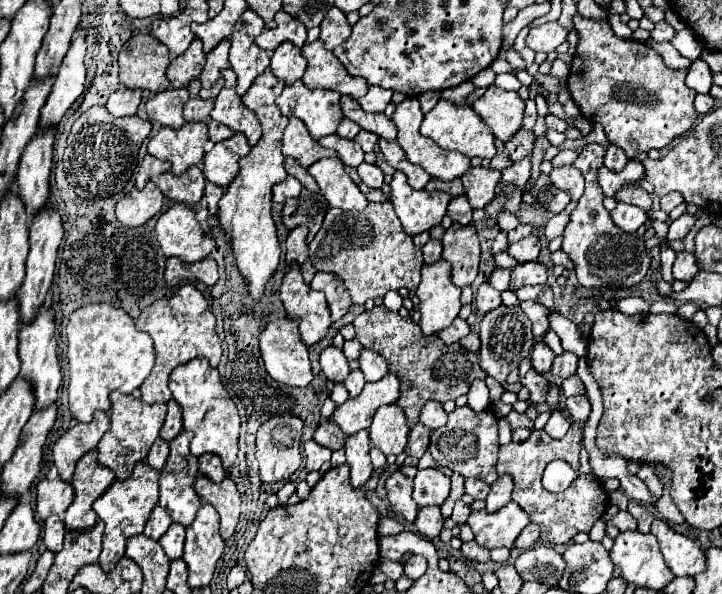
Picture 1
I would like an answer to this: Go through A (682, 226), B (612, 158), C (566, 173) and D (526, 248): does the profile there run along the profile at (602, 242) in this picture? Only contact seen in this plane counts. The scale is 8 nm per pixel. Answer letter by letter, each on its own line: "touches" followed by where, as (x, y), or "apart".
A: apart
B: touches (604, 156)
C: touches (583, 178)
D: apart

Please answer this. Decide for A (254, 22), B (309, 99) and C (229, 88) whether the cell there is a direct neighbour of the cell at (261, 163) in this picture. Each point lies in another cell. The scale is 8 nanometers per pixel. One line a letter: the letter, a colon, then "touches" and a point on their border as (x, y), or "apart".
A: touches (254, 81)
B: touches (281, 111)
C: touches (257, 119)

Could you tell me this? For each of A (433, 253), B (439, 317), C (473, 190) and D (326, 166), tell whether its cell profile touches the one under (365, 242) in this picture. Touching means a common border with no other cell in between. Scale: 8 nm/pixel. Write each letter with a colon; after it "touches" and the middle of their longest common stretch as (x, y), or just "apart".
A: touches (422, 256)
B: touches (420, 277)
C: apart
D: touches (349, 210)

